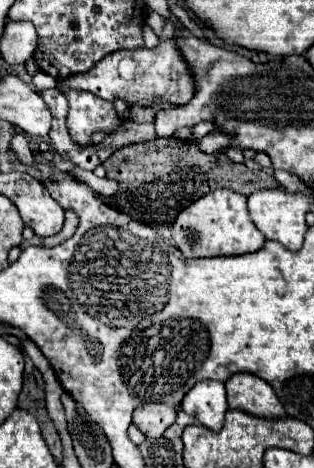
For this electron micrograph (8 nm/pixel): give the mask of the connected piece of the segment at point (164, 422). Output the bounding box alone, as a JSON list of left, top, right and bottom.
[132,404,176,438]

